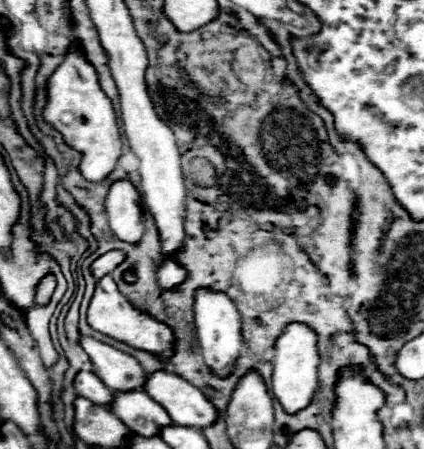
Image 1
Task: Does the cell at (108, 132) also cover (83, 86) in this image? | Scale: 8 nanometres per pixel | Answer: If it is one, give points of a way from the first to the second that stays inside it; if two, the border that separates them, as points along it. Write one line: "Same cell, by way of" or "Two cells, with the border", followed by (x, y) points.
Same cell, by way of (99, 108)

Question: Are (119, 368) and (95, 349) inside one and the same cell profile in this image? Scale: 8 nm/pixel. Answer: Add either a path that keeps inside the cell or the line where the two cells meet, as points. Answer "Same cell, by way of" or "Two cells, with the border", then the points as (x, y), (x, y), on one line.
Same cell, by way of (106, 363)

